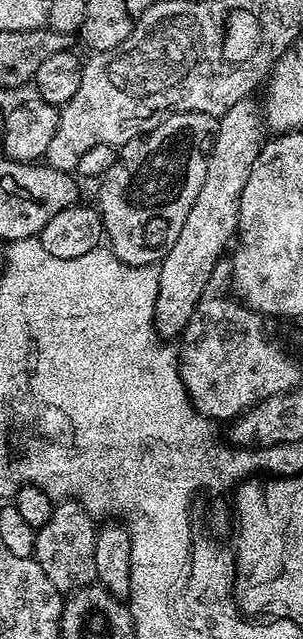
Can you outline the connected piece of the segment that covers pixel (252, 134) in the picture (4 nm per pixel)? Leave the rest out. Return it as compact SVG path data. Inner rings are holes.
M248 96L233 104L233 108L229 108L218 119L215 147L211 149L211 157L207 159L205 184L201 184L201 192L197 192L197 200L194 201L177 240L158 263L155 330L164 340L175 340L182 335L197 304L211 285L213 272L224 257L223 249L232 245L239 229L241 192L265 141L265 122L260 117L260 107L253 98Z

